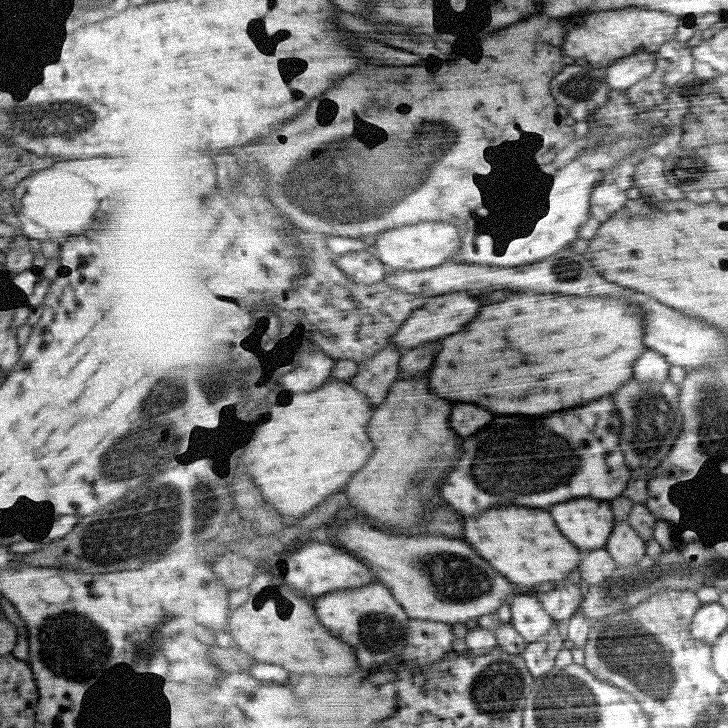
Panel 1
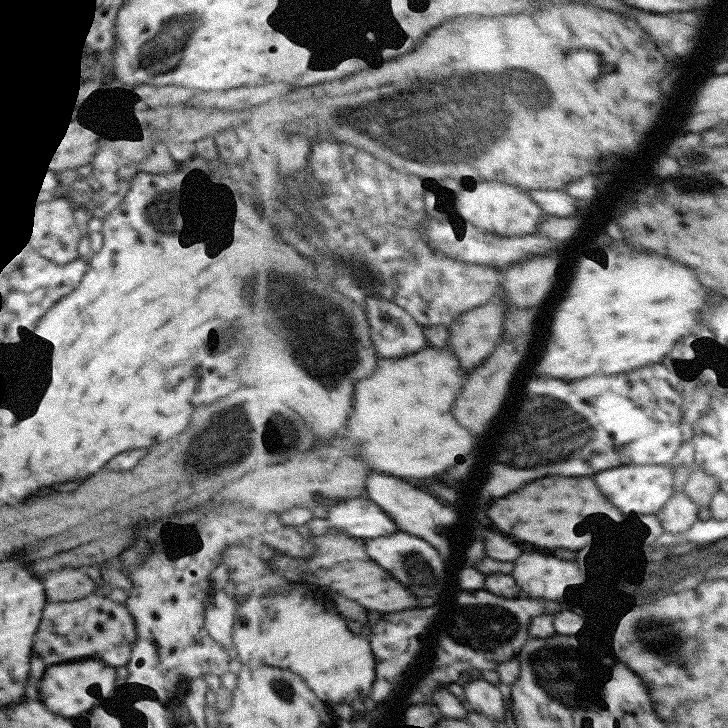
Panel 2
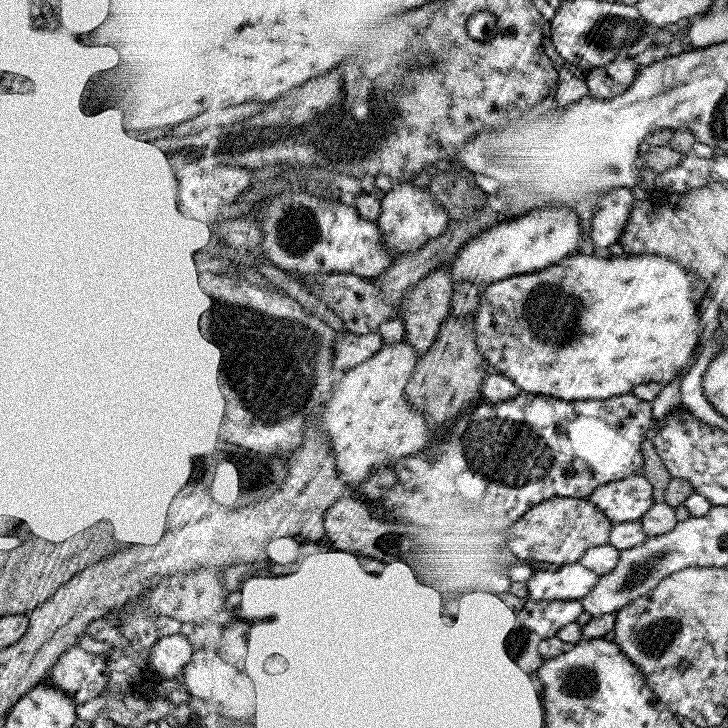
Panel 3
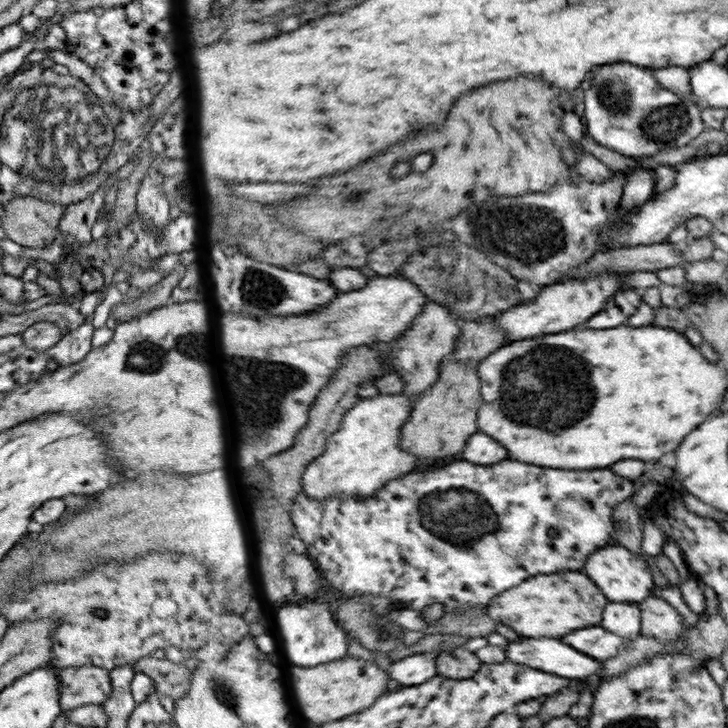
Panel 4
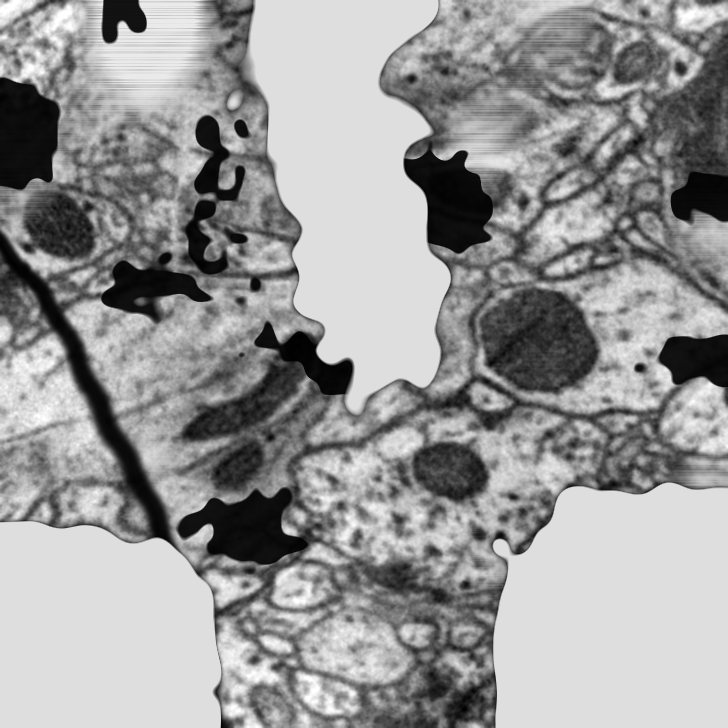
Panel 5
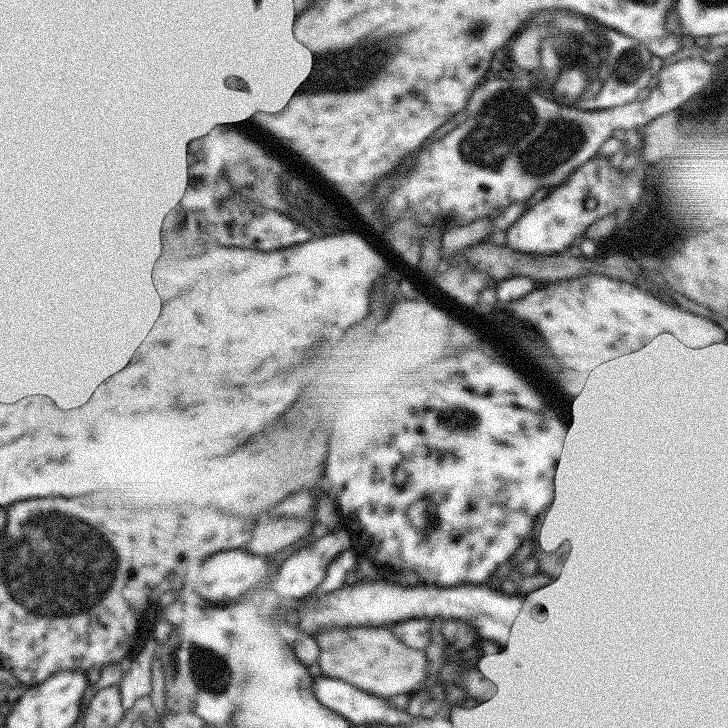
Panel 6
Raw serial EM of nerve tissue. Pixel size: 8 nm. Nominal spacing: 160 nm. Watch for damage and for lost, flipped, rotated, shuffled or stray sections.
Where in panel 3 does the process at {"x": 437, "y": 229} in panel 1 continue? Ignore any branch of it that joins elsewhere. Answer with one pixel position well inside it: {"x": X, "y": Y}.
{"x": 408, "y": 219}

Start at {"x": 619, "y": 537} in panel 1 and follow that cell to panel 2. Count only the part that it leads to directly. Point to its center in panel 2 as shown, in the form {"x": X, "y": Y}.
{"x": 680, "y": 515}

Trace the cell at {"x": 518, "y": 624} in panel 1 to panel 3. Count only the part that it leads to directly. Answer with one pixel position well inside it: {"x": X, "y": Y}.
{"x": 575, "y": 582}

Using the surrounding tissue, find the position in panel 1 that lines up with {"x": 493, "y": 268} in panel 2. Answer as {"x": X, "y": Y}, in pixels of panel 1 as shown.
{"x": 414, "y": 301}

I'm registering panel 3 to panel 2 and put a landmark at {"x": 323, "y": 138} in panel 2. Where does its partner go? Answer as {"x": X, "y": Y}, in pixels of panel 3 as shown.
{"x": 258, "y": 160}

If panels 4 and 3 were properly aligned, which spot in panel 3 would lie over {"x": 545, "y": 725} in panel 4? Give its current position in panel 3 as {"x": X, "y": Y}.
{"x": 582, "y": 645}

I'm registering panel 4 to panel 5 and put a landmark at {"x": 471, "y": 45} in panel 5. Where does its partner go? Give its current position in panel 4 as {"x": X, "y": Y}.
{"x": 529, "y": 71}

